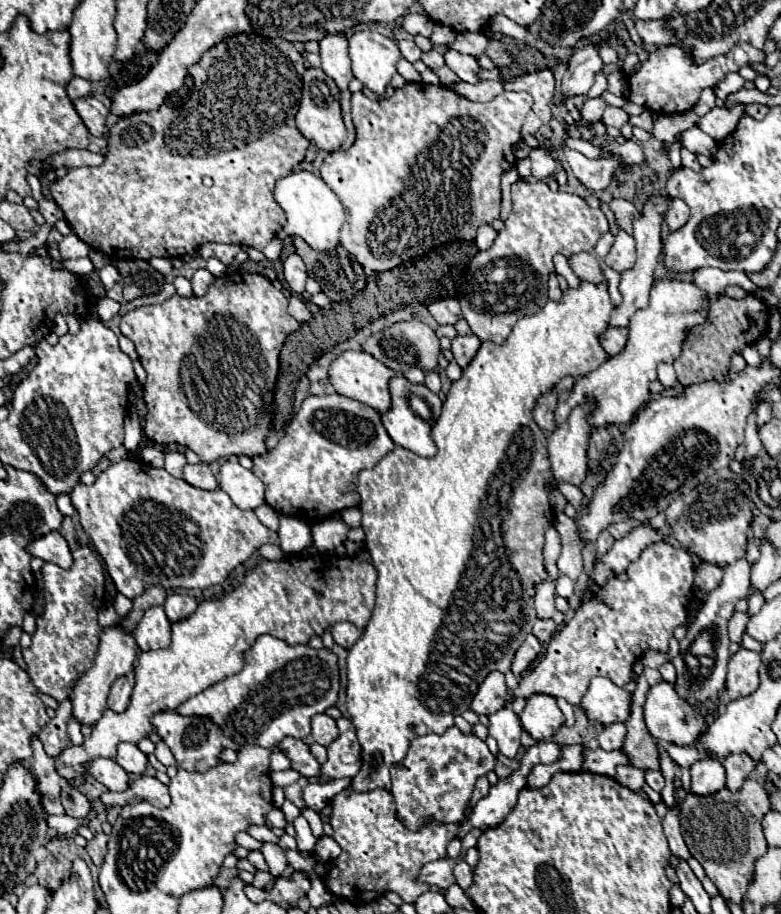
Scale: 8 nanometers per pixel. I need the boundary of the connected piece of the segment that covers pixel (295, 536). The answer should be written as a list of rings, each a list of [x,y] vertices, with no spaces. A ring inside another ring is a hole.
[[[280,515],[280,527],[278,528],[280,548],[285,555],[301,554],[304,548],[312,546],[312,532],[310,526],[294,516]],[[284,520],[290,520],[288,528],[284,526]]]

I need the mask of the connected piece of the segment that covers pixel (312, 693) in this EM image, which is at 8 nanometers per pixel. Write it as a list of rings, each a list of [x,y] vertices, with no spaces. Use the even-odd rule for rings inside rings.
[[[260,636],[248,654],[244,654],[244,660],[246,664],[238,674],[192,696],[178,706],[178,714],[210,716],[234,742],[274,748],[284,736],[308,738],[312,716],[326,712],[338,702],[338,656],[328,648],[314,650],[306,644],[290,646],[274,636]]]

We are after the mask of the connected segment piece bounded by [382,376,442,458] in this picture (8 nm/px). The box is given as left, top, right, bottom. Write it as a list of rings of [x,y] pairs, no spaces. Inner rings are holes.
[[[402,376],[392,378],[392,382],[390,382],[390,394],[392,394],[392,410],[386,412],[386,414],[382,414],[382,422],[384,422],[384,428],[386,428],[388,436],[392,438],[392,442],[394,442],[396,446],[402,446],[402,448],[418,454],[418,456],[428,456],[428,458],[434,456],[434,454],[436,454],[436,444],[434,444],[434,440],[432,440],[432,436],[430,436],[430,430],[432,430],[432,424],[434,424],[434,422],[438,420],[438,416],[440,416],[440,408],[442,408],[440,398],[438,398],[434,392],[430,392],[424,384],[412,384],[412,382],[408,382],[406,378],[402,378]],[[410,396],[418,396],[418,398],[422,398],[422,400],[428,404],[428,408],[432,410],[432,418],[430,418],[430,420],[420,418],[420,416],[410,408],[410,402],[408,402]]]

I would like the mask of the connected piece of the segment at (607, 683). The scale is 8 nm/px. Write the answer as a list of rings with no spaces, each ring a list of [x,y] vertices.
[[[594,678],[588,692],[582,698],[582,708],[592,720],[602,722],[604,726],[614,722],[626,722],[630,716],[632,692],[616,686],[608,678]]]

